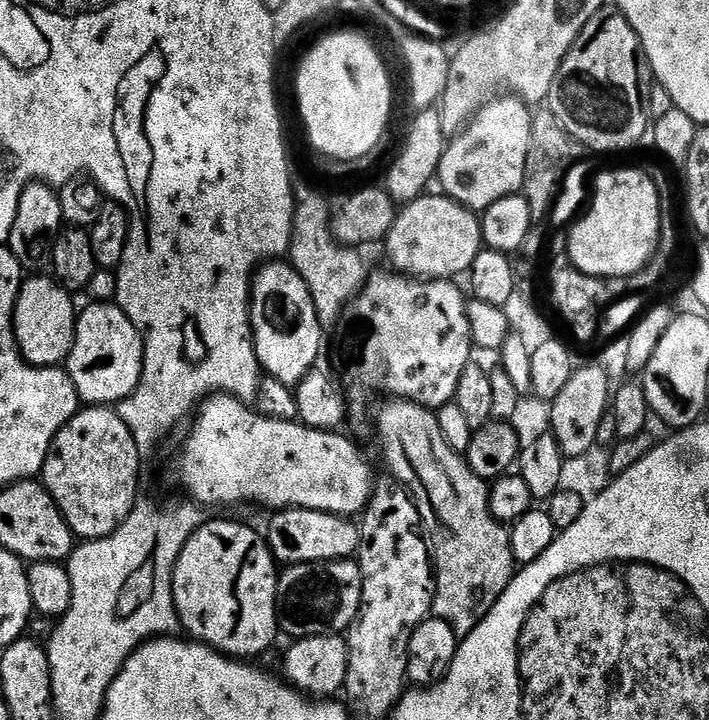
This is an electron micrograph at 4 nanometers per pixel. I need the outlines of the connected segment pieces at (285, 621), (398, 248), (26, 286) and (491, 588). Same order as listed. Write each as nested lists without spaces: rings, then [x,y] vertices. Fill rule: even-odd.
[[[355,559],[323,560],[320,564],[293,564],[279,573],[276,582],[276,623],[288,638],[305,636],[338,636],[347,633],[360,614],[364,579]]]
[[[425,194],[416,200],[409,200],[396,213],[394,226],[389,230],[382,248],[388,251],[388,260],[395,271],[421,280],[447,280],[449,278],[460,278],[460,276],[471,269],[474,258],[482,251],[484,244],[483,230],[481,228],[481,217],[473,212],[471,208],[462,207],[457,200],[451,200],[446,195]]]
[[[32,274],[20,286],[16,299],[16,341],[20,353],[36,368],[54,368],[67,361],[76,337],[78,307],[73,293],[51,275]]]
[[[392,398],[380,408],[380,413],[376,416],[376,436],[380,439],[380,452],[384,455],[384,460],[388,463],[388,468],[393,477],[399,483],[403,484],[408,490],[409,496],[413,500],[419,502],[420,523],[423,531],[426,533],[427,539],[431,541],[430,551],[432,554],[432,567],[434,569],[434,591],[432,593],[432,611],[431,615],[437,620],[444,620],[455,630],[457,637],[463,638],[468,636],[482,622],[482,618],[486,618],[486,614],[490,614],[490,610],[494,606],[494,602],[498,602],[498,598],[502,598],[502,594],[506,590],[506,586],[510,586],[514,573],[517,571],[518,565],[512,547],[510,546],[511,531],[499,520],[494,518],[494,514],[490,510],[490,491],[489,481],[484,480],[478,474],[474,474],[472,467],[468,465],[467,459],[461,453],[456,452],[446,442],[446,438],[442,438],[442,426],[438,426],[438,415],[431,408],[424,408],[420,404],[415,404],[413,400],[401,400]]]

